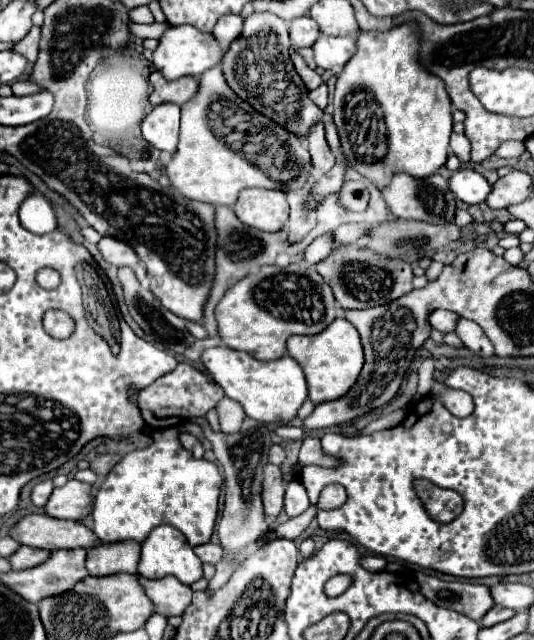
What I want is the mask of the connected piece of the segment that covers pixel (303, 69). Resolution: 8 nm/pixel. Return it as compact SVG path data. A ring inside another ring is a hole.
M291 50L291 60L293 60L293 64L295 64L297 74L303 78L303 82L305 82L305 86L307 86L309 90L313 90L313 88L317 88L317 86L323 84L323 78L321 78L315 70L311 70L311 68L305 64L305 60L303 60L295 50Z

